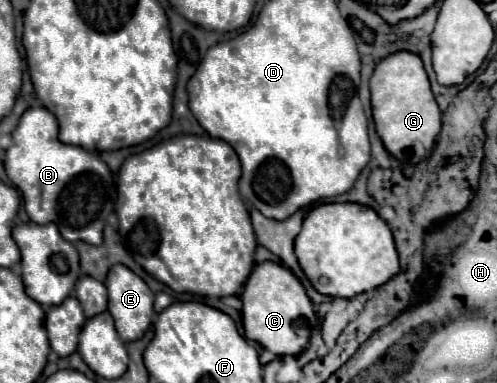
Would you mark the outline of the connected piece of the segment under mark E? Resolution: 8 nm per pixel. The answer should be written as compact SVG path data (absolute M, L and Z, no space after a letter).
M117 264L117 266L113 266L109 270L107 280L105 280L105 286L109 290L109 312L111 312L113 320L115 320L115 328L119 330L119 336L125 342L139 340L147 332L147 328L151 326L155 294L151 292L151 288L135 272L131 272L123 264Z

